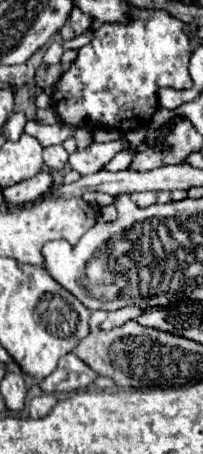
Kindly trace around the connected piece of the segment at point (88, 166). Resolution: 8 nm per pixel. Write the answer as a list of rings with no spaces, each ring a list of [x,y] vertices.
[[[126,136],[114,142],[94,142],[90,148],[70,154],[70,166],[80,174],[92,174],[102,170],[104,164],[108,164],[120,150],[130,150],[130,142],[126,140]]]

